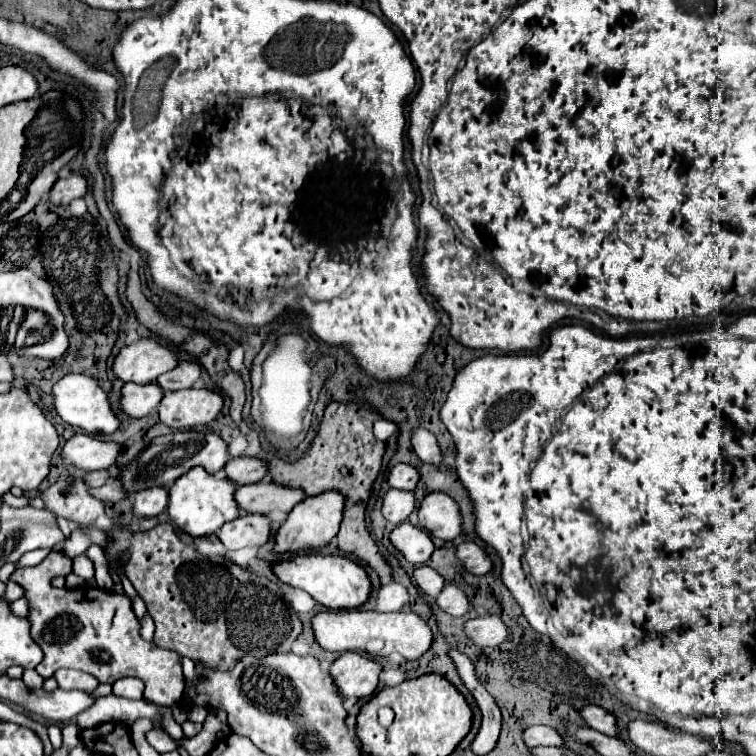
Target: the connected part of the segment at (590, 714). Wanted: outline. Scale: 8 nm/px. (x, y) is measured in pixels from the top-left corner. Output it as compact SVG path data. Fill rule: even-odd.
M585 705L579 709L579 715L583 719L583 723L599 733L605 733L605 735L617 735L619 729L617 729L617 723L615 723L615 717L611 713L607 713L605 709L597 707L597 705Z

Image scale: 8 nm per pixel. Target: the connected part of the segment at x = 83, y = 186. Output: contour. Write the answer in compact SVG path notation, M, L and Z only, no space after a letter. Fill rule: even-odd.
M69 173L65 177L59 177L49 193L51 205L69 205L73 199L83 197L87 191L87 181L83 173Z

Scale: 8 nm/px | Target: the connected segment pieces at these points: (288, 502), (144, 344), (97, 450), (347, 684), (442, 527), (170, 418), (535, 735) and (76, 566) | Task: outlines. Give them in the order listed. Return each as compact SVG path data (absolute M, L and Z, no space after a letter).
M265 479L261 483L239 487L233 493L233 499L241 509L241 515L251 515L251 513L269 515L275 509L289 513L299 501L303 501L303 491L275 485L269 479Z
M149 335L139 337L133 345L123 347L113 361L113 373L123 383L147 385L159 375L177 367L177 355L161 339Z
M75 433L61 449L61 459L67 465L73 465L83 471L107 469L115 463L115 457L121 453L121 445L111 441L101 441L93 435Z
M341 655L333 661L329 675L343 699L371 697L377 689L381 665L365 655Z
M429 493L419 505L419 527L431 537L453 541L461 533L461 513L457 503L445 493Z
M209 389L169 391L159 403L159 419L171 429L191 429L213 421L223 407L223 397Z
M533 725L533 727L527 727L523 731L523 743L533 749L533 747L539 747L539 745L563 745L563 737L551 729L551 727L543 727L543 725Z
M79 555L73 559L73 573L83 577L85 581L95 577L95 569L93 569L93 561L87 555Z

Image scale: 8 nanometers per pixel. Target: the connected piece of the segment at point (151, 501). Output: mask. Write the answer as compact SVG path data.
M151 487L145 491L139 491L133 499L133 515L135 517L157 517L161 511L165 511L169 501L165 487Z

